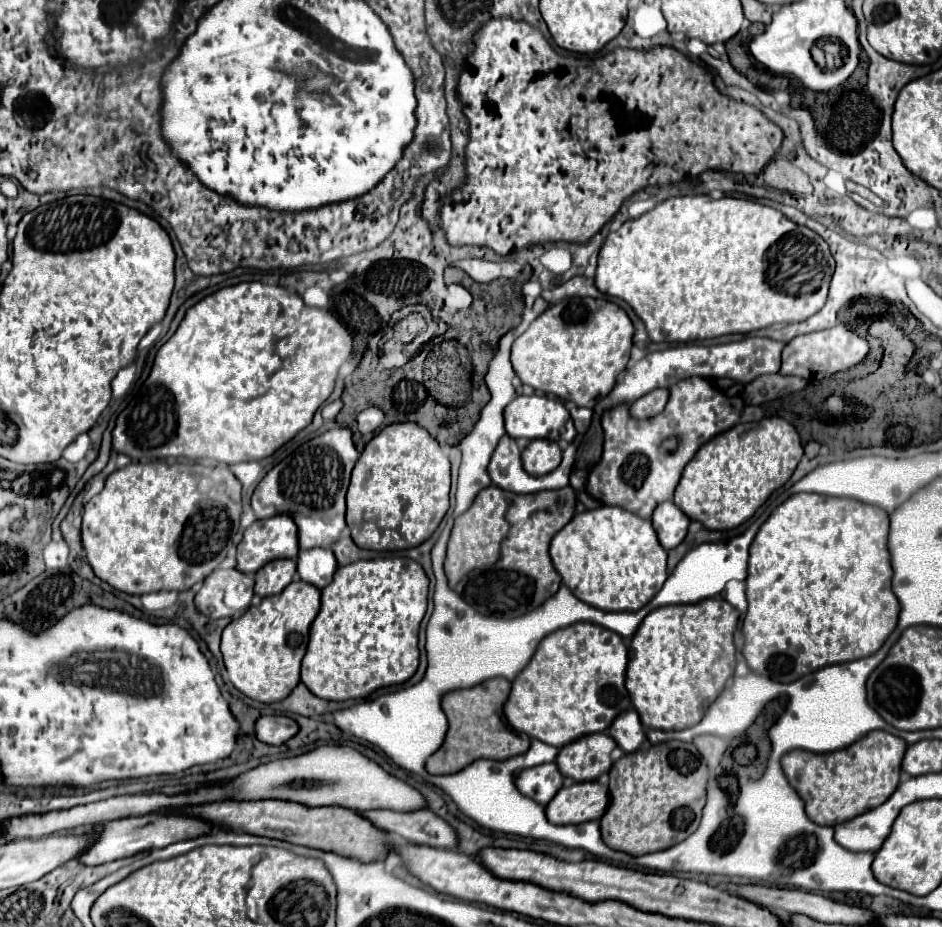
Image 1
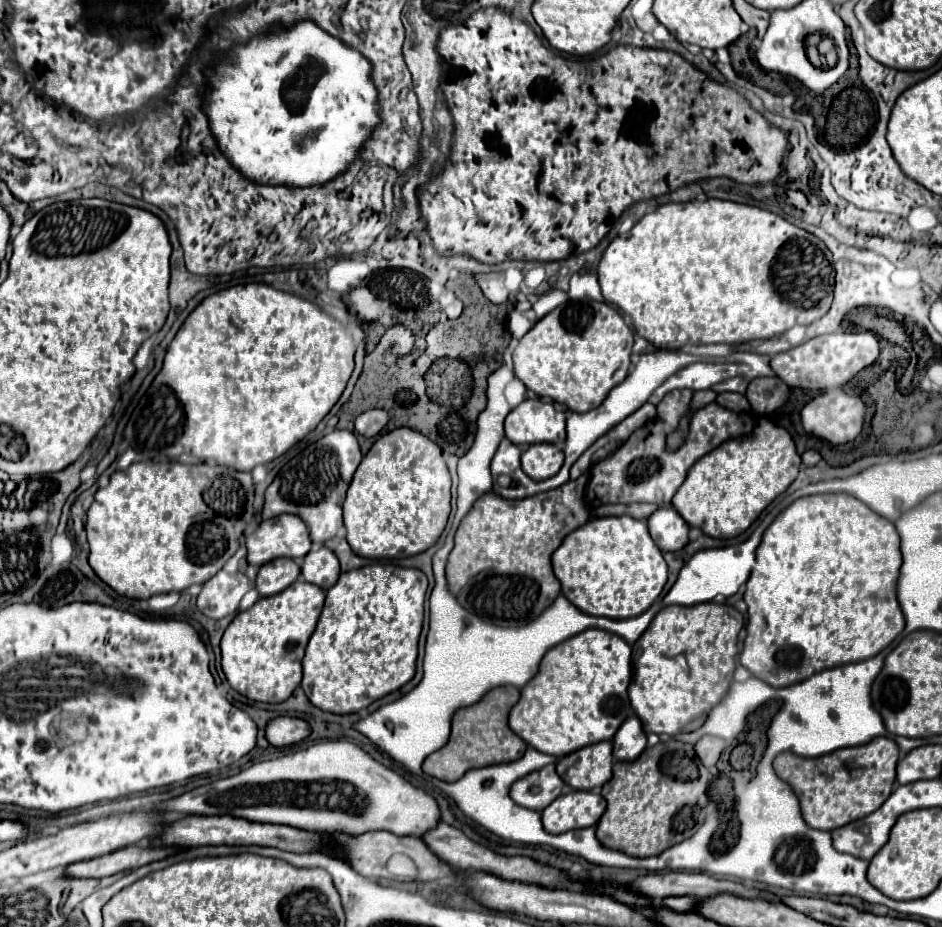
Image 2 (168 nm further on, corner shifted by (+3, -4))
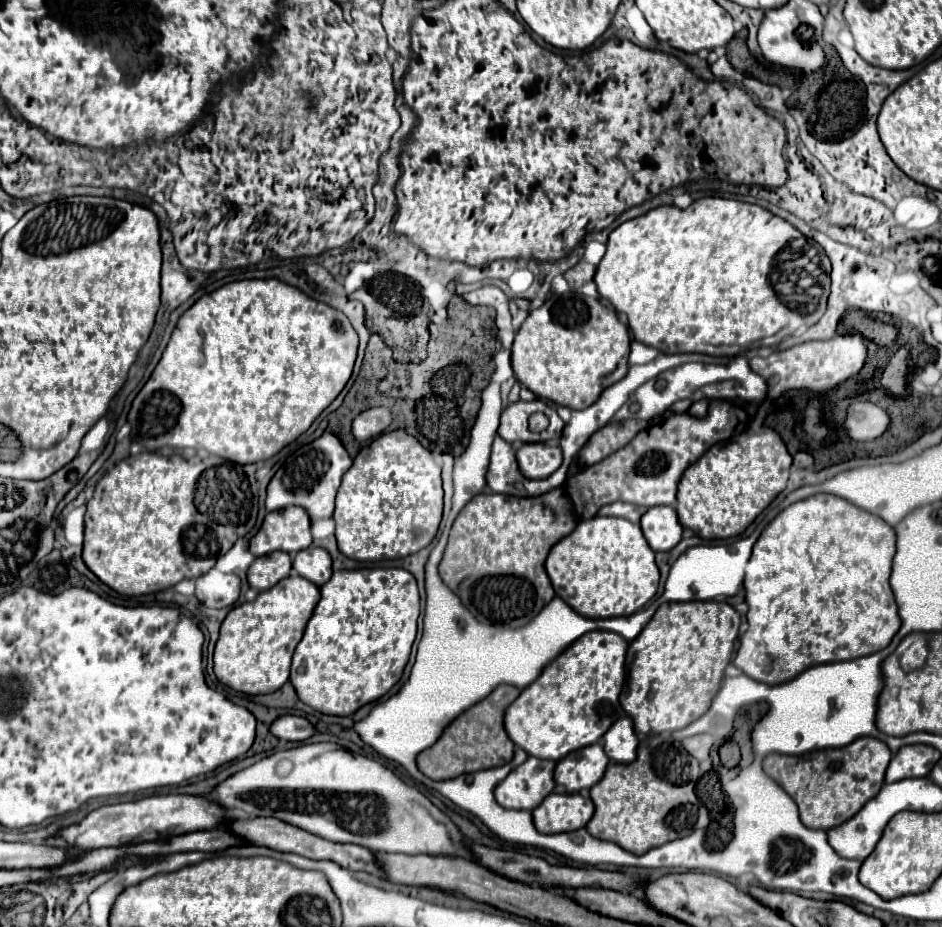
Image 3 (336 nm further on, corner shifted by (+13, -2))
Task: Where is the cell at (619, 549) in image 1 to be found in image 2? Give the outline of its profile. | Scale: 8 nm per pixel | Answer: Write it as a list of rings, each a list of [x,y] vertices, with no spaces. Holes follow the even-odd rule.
[[[596,517],[586,525],[572,531],[562,545],[552,553],[554,575],[562,585],[562,593],[584,613],[600,615],[608,619],[628,619],[642,615],[662,593],[666,585],[668,567],[662,557],[662,551],[656,547],[648,533],[646,521],[638,521],[634,517]]]

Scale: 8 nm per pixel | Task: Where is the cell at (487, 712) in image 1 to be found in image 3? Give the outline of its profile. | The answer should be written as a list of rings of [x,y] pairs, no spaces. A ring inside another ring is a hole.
[[[498,685],[486,699],[458,715],[442,733],[442,737],[426,751],[418,755],[418,769],[434,779],[452,779],[462,773],[478,771],[478,769],[490,769],[498,765],[506,765],[514,755],[514,743],[508,739],[504,731],[504,711],[506,707],[520,695],[518,687],[512,685]]]

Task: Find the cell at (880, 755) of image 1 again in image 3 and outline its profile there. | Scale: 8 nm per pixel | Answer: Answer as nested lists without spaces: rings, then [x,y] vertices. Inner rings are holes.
[[[862,737],[842,749],[822,749],[806,755],[768,755],[764,773],[788,791],[806,827],[828,831],[854,817],[880,791],[890,759],[892,753],[886,743],[876,737]]]

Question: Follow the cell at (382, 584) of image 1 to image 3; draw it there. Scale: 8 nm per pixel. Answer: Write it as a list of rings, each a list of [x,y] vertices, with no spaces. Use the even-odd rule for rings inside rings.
[[[372,567],[372,569],[350,569],[350,571],[334,571],[332,579],[322,585],[320,589],[322,593],[322,599],[318,601],[308,625],[306,625],[306,631],[304,631],[304,637],[302,641],[298,643],[296,651],[294,651],[294,657],[292,657],[292,675],[290,675],[290,681],[300,697],[302,703],[310,705],[312,709],[320,711],[320,713],[326,713],[326,715],[354,715],[354,711],[358,711],[362,705],[366,703],[372,703],[376,699],[380,699],[384,693],[388,693],[402,677],[402,671],[408,663],[408,657],[410,657],[410,649],[412,649],[412,643],[414,643],[414,637],[416,637],[416,619],[420,615],[420,595],[418,595],[418,587],[416,587],[416,579],[410,571],[406,569],[384,569],[384,567]]]

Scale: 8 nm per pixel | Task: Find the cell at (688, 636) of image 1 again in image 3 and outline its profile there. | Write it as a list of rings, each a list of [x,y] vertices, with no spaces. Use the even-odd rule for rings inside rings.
[[[690,601],[690,603],[662,603],[642,633],[630,641],[626,653],[628,683],[622,689],[620,703],[632,717],[636,733],[662,733],[688,727],[704,715],[720,689],[724,669],[730,663],[732,641],[738,635],[740,615],[724,601]],[[722,645],[730,645],[722,651]]]

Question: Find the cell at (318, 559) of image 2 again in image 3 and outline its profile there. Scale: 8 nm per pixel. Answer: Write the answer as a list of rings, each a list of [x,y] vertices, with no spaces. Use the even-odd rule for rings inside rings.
[[[308,547],[304,551],[298,551],[292,567],[300,577],[312,581],[318,587],[322,587],[332,577],[330,553],[320,547]]]

